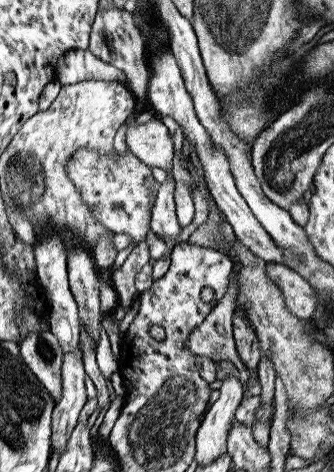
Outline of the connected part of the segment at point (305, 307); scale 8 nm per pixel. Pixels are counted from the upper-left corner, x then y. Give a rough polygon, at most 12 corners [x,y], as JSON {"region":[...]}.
{"region":[[268,263],[288,311],[314,317],[318,293],[286,265]]}

